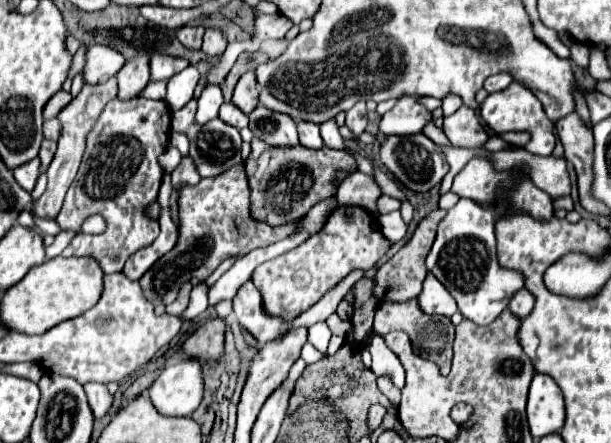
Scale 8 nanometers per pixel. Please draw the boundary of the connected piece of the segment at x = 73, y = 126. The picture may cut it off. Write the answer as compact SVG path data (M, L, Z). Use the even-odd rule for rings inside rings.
M109 78L105 84L95 84L95 86L83 86L83 90L79 92L77 98L73 98L61 112L59 112L59 122L63 126L63 134L59 138L59 148L55 152L55 158L47 170L47 178L49 178L49 184L47 184L47 190L45 194L33 202L33 208L31 212L35 212L37 216L51 216L55 218L59 214L59 208L63 204L63 198L67 194L67 188L69 184L73 182L75 174L77 174L77 168L81 164L81 156L83 156L83 148L85 148L85 136L87 132L93 128L99 112L103 112L105 104L109 100L113 100L117 96L117 78Z

